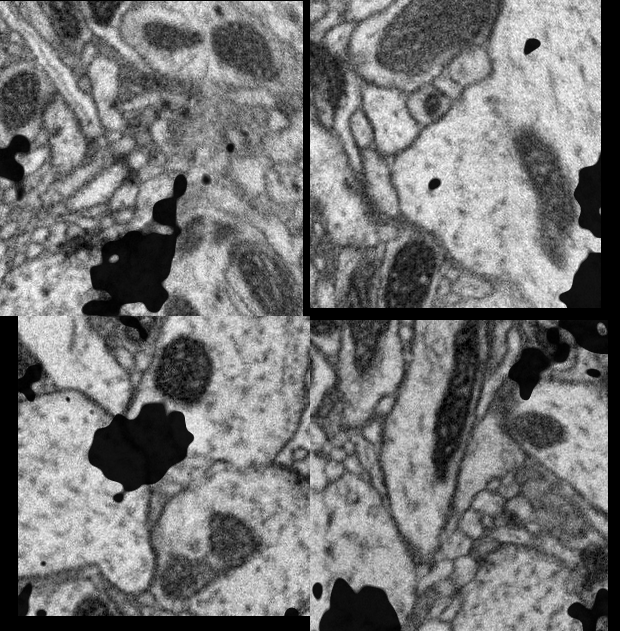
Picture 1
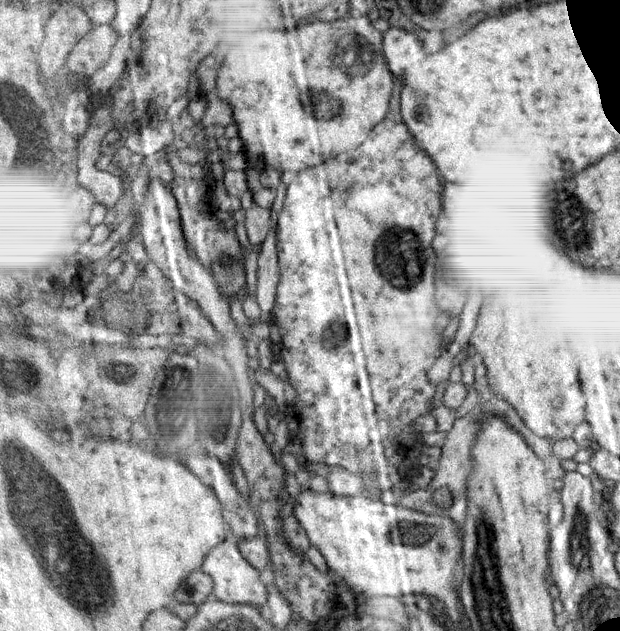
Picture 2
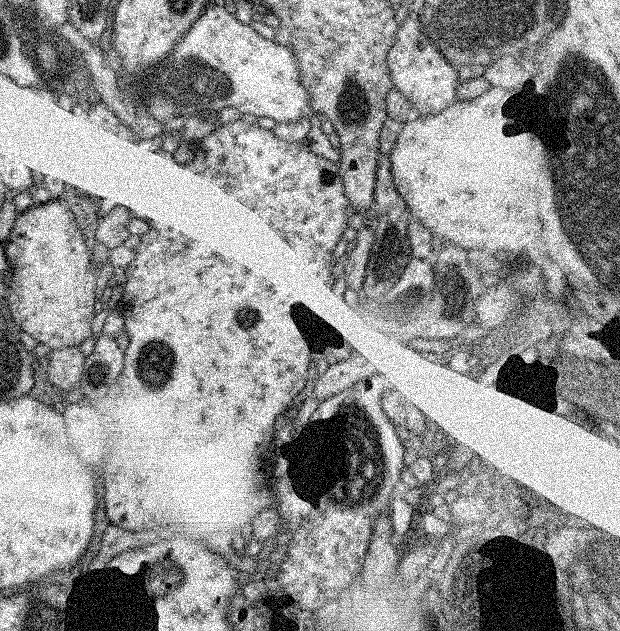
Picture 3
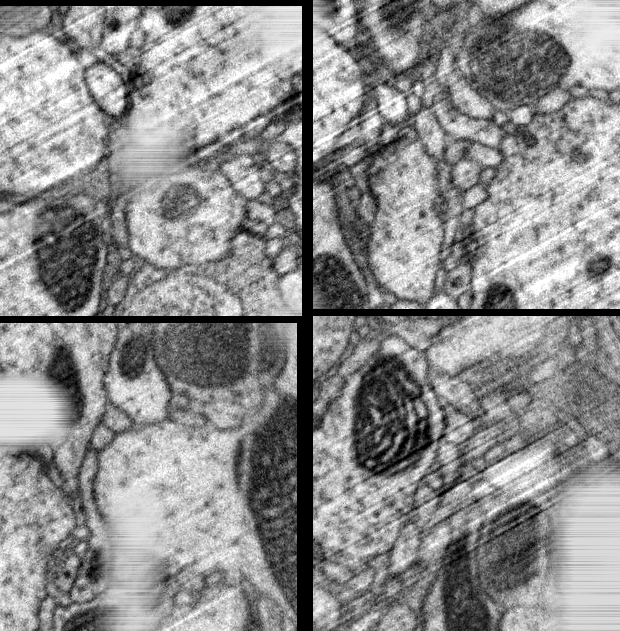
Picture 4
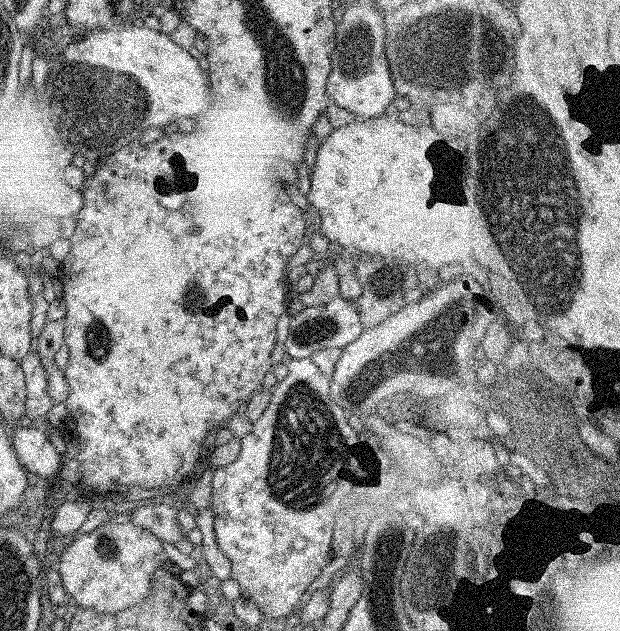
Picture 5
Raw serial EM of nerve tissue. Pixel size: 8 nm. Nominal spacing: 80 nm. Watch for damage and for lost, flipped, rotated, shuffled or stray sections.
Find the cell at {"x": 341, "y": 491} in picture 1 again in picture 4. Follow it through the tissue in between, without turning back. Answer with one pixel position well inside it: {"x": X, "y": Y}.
{"x": 405, "y": 239}

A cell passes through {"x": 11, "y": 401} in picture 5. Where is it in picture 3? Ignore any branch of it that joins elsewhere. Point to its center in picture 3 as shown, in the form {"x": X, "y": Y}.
{"x": 65, "y": 367}

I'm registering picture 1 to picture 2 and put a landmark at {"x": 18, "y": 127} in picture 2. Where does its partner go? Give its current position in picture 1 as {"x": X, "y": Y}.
{"x": 181, "y": 290}

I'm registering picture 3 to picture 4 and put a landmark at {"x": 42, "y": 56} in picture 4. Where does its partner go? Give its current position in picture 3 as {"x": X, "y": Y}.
{"x": 22, "y": 416}

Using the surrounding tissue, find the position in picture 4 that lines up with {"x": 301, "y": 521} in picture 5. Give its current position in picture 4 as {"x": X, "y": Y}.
{"x": 385, "y": 491}

